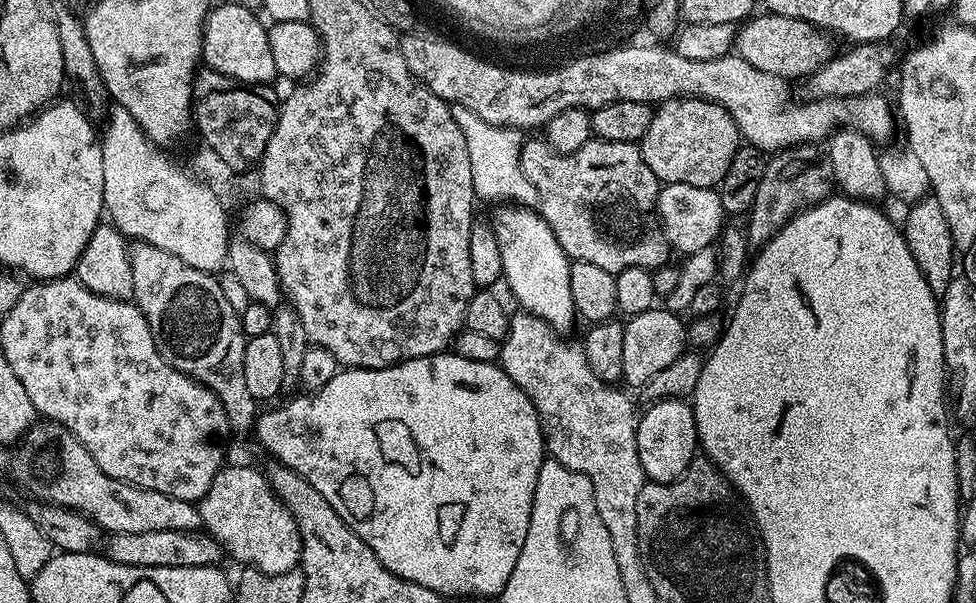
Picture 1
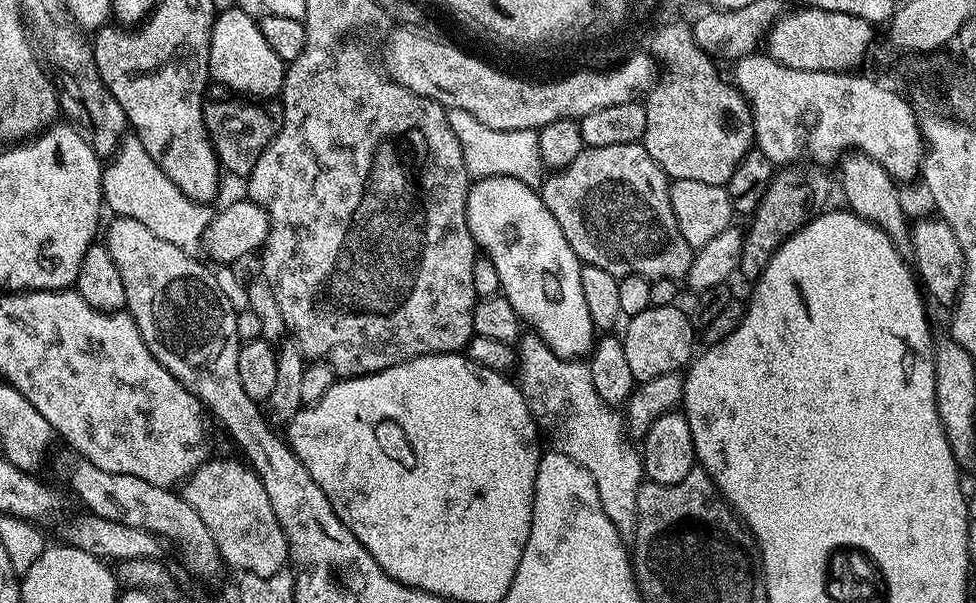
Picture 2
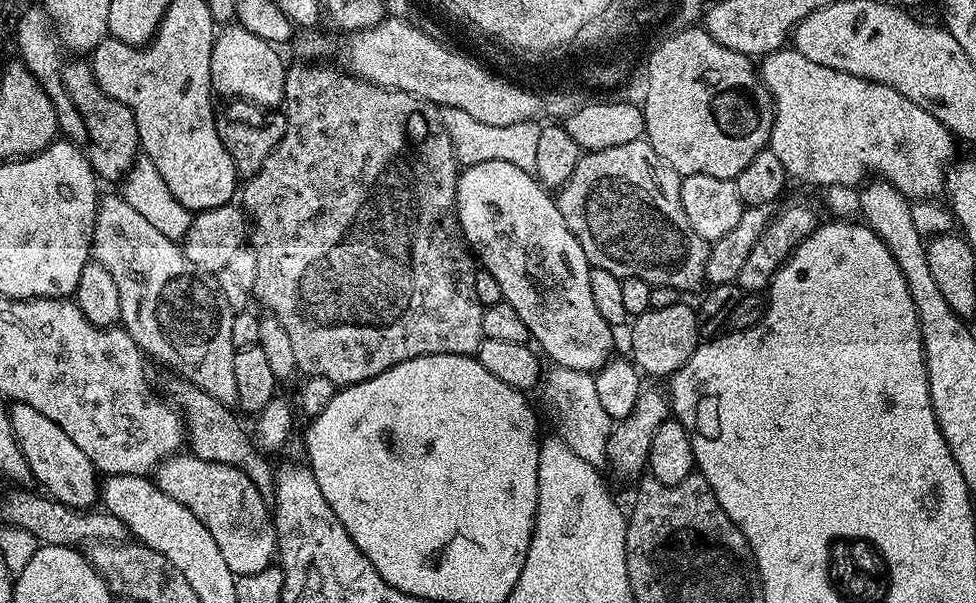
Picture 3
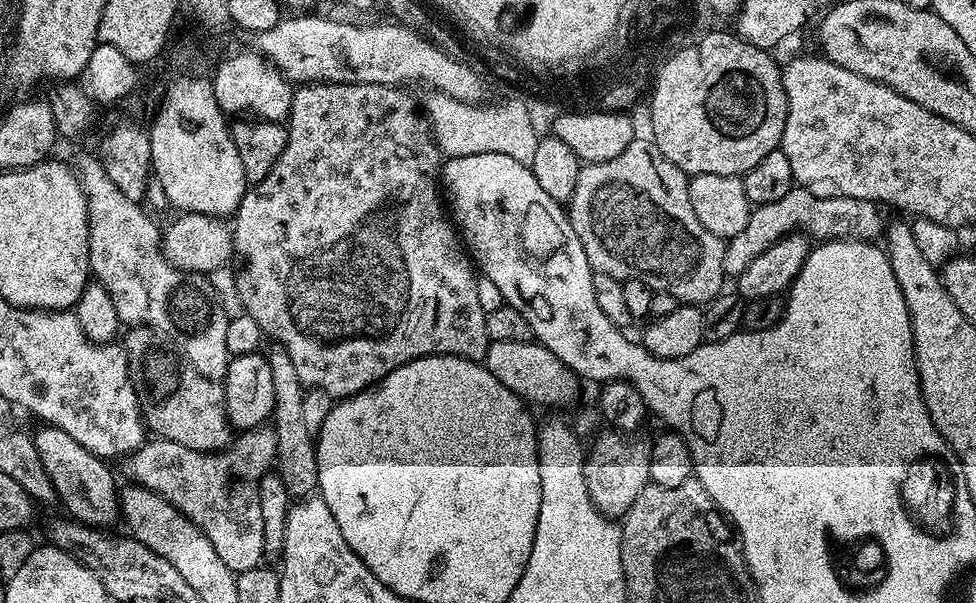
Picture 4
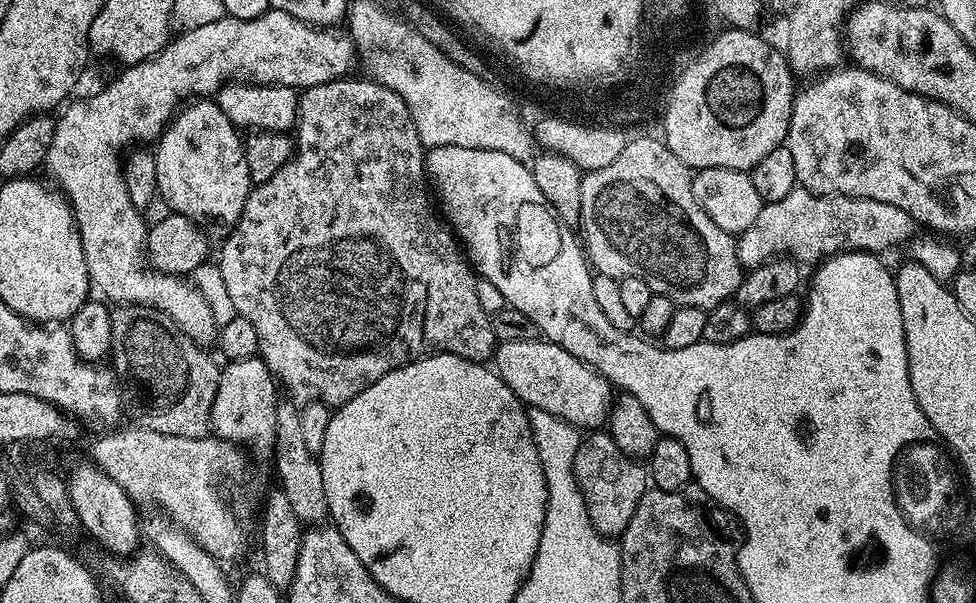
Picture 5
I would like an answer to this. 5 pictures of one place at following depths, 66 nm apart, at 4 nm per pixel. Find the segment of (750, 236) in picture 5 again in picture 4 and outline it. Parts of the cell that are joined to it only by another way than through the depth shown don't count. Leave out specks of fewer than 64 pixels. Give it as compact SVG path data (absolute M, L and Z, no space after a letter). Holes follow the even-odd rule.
M794 186L790 190L790 194L786 194L786 198L778 198L778 202L755 205L752 213L748 216L746 226L742 226L742 230L738 230L738 234L734 234L726 241L724 246L725 277L735 278L740 276L742 270L746 270L746 266L750 262L754 262L754 258L758 258L758 254L762 254L762 250L766 250L766 246L772 246L774 242L780 240L780 237L789 236L792 232L799 232L816 242L825 240L879 241L886 228L886 220L880 217L879 210L881 211L875 200L859 200L858 198L837 195L822 198L821 196L812 196L804 188Z

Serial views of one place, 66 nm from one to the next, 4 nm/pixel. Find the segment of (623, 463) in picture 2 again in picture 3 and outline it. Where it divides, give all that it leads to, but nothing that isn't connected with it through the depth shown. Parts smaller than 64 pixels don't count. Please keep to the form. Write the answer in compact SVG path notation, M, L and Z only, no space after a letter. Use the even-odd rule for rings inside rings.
M555 366L549 369L543 373L538 393L549 422L556 427L553 428L555 435L560 436L582 462L603 465L607 461L607 440L612 434L614 421L599 402L593 373Z

